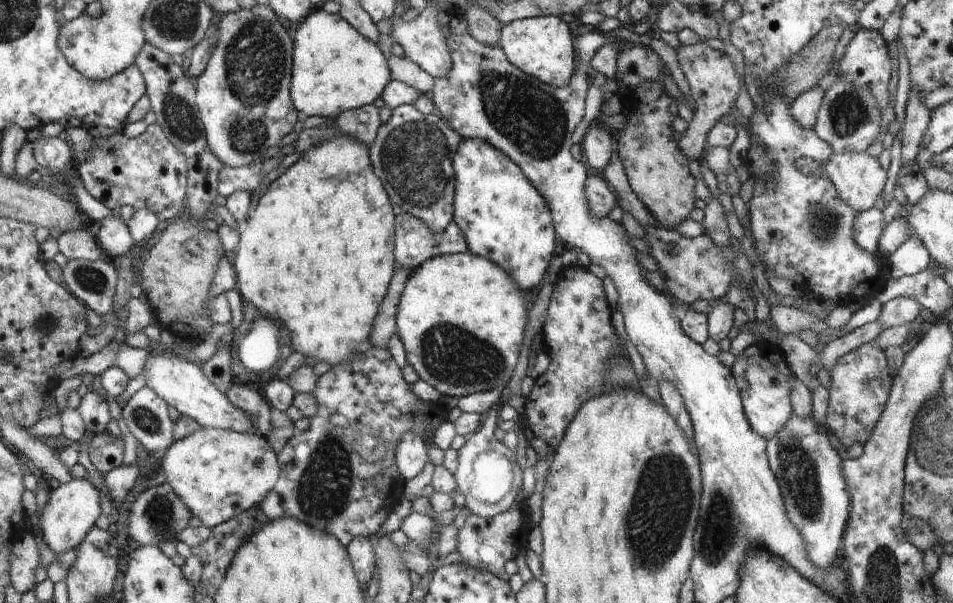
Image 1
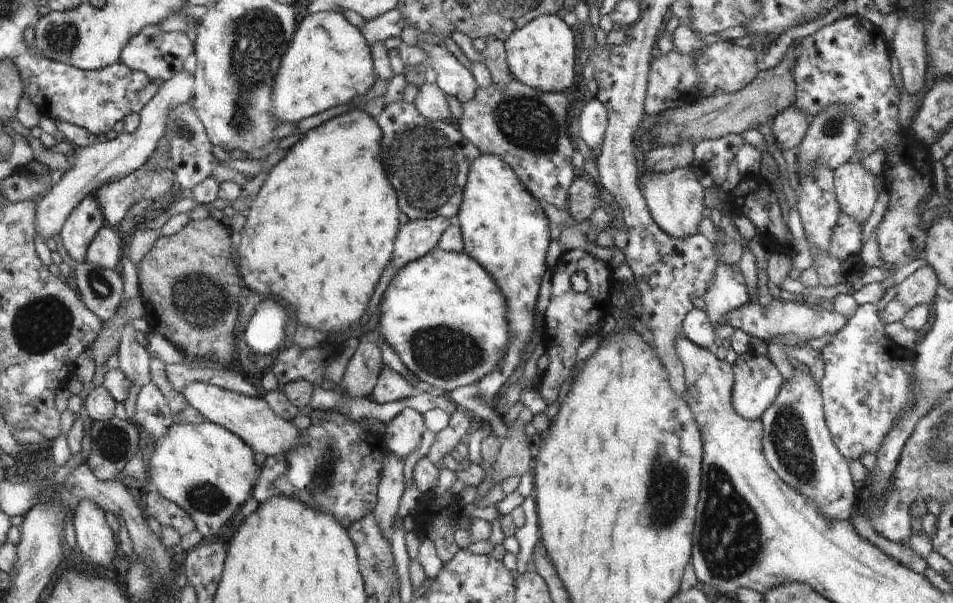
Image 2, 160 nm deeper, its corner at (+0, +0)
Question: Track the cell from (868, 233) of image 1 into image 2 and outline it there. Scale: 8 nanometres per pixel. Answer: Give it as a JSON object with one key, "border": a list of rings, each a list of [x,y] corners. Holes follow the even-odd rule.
{"border":[[[840,214],[829,240],[829,253],[832,258],[845,260],[861,251],[863,225],[853,218]]]}

